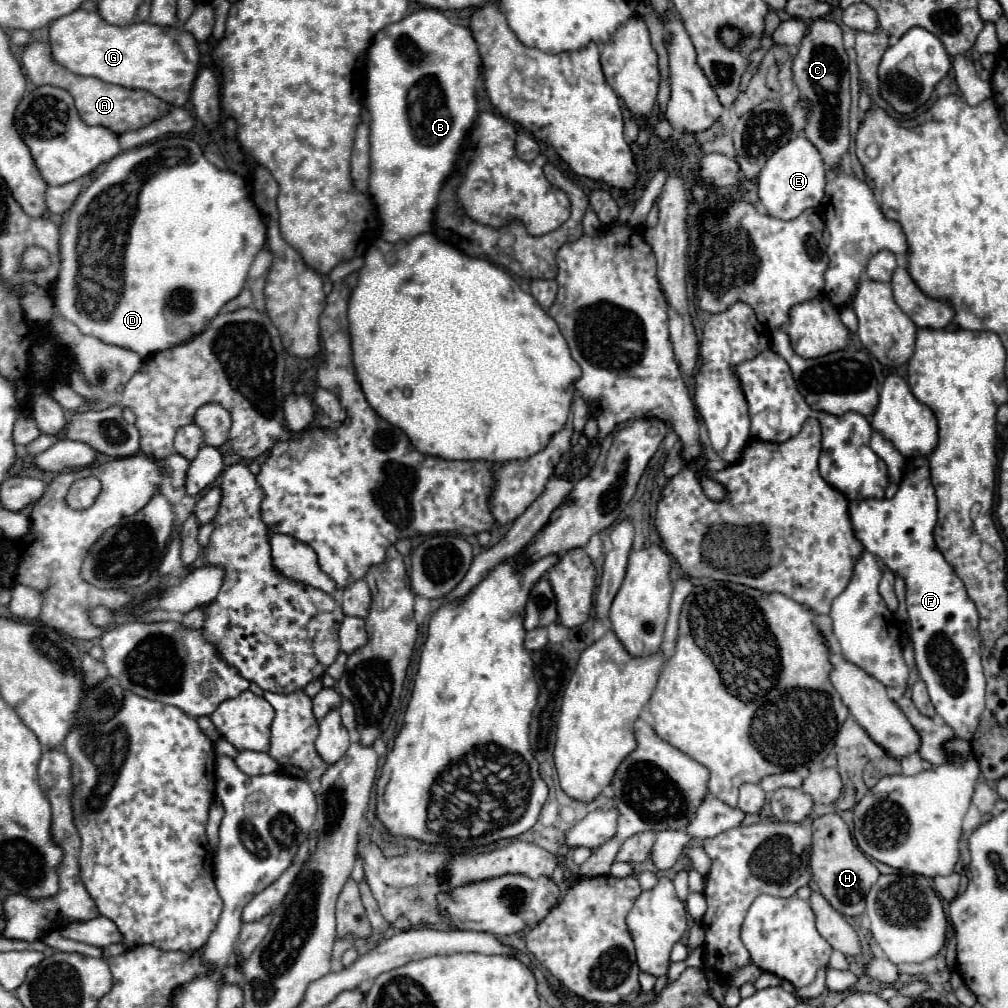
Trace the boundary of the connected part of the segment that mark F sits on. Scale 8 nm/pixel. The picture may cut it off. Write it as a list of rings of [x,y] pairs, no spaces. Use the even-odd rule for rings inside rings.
[[[929,466],[927,474],[909,472],[903,476],[899,492],[891,500],[849,502],[849,514],[855,536],[865,550],[877,556],[895,576],[905,580],[909,633],[915,646],[919,676],[927,684],[937,714],[957,736],[971,740],[985,708],[985,674],[977,630],[979,616],[963,582],[935,546],[933,528],[937,524],[937,496],[929,478]]]

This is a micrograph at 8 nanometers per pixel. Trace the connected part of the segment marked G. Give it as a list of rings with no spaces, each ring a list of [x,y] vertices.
[[[75,10],[67,16],[61,16],[49,24],[49,44],[53,62],[61,64],[69,72],[77,76],[93,76],[109,84],[117,84],[123,88],[141,88],[149,90],[157,98],[165,100],[171,106],[183,106],[189,100],[193,80],[199,70],[199,52],[193,36],[183,32],[183,54],[181,54],[181,32],[177,28],[163,28],[149,22],[137,22],[131,26],[111,26],[97,12]]]

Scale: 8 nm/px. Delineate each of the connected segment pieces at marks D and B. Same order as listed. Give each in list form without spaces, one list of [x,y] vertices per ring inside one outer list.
[[[173,136],[173,138],[167,138],[167,140],[159,140],[159,142],[135,148],[131,152],[121,152],[119,156],[115,156],[111,162],[107,162],[105,172],[99,178],[95,178],[77,196],[75,204],[71,206],[71,210],[67,214],[65,224],[61,226],[61,242],[59,242],[61,266],[59,266],[57,280],[53,284],[55,306],[83,334],[95,336],[105,344],[113,344],[113,346],[133,350],[139,356],[147,358],[155,352],[173,348],[177,344],[183,344],[189,338],[203,332],[211,324],[211,320],[219,314],[219,310],[243,290],[249,266],[251,266],[255,254],[263,248],[263,244],[265,244],[265,224],[263,224],[263,218],[261,218],[259,210],[255,208],[255,204],[249,196],[245,178],[235,174],[235,172],[215,168],[209,160],[205,160],[201,148],[191,138]]]
[[[422,8],[413,12],[411,16],[403,18],[401,22],[395,22],[387,28],[383,28],[381,32],[375,34],[373,44],[369,48],[367,54],[367,96],[365,96],[365,106],[371,114],[371,176],[369,176],[369,192],[375,200],[377,213],[381,221],[381,236],[385,242],[399,242],[399,240],[411,240],[419,234],[431,232],[431,218],[433,218],[433,210],[437,206],[437,196],[439,190],[442,189],[445,181],[451,175],[453,164],[457,160],[457,152],[463,144],[463,138],[467,134],[467,130],[473,124],[473,118],[477,114],[477,100],[475,100],[475,82],[481,74],[481,56],[475,44],[475,38],[471,36],[471,32],[465,26],[459,24],[451,24],[447,20],[447,14],[444,11],[433,8]]]

